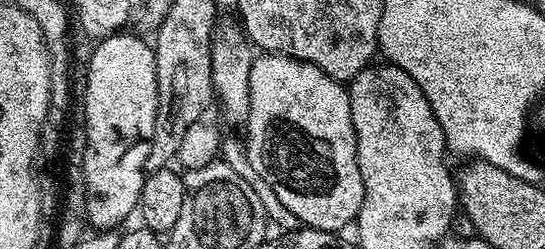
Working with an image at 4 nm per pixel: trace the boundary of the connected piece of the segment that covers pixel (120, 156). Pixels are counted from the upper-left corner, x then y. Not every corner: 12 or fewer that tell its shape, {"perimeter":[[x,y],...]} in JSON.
{"perimeter":[[96,42],[85,85],[84,216],[138,208],[157,118],[150,42]]}

